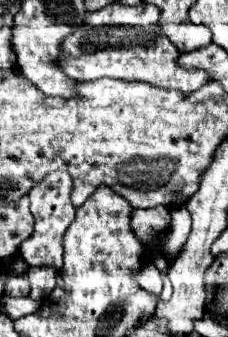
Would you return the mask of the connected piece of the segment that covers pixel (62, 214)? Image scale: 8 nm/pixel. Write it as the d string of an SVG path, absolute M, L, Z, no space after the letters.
M50 172L42 182L38 182L30 192L30 210L34 214L34 232L28 240L20 244L20 254L28 266L50 266L62 270L64 254L64 232L74 220L74 206L70 200L72 178L68 172Z

